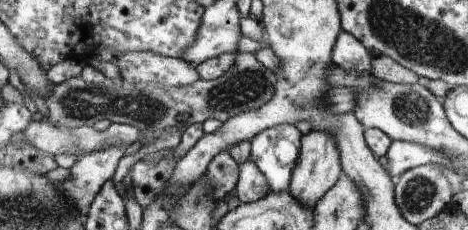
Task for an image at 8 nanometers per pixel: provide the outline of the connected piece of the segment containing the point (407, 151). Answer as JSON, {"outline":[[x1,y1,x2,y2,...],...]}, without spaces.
{"outline":[[394,140,387,152,386,160,388,170,393,177,395,175,400,177,406,171,423,164,441,164,452,169,449,159,439,150,403,140]]}

